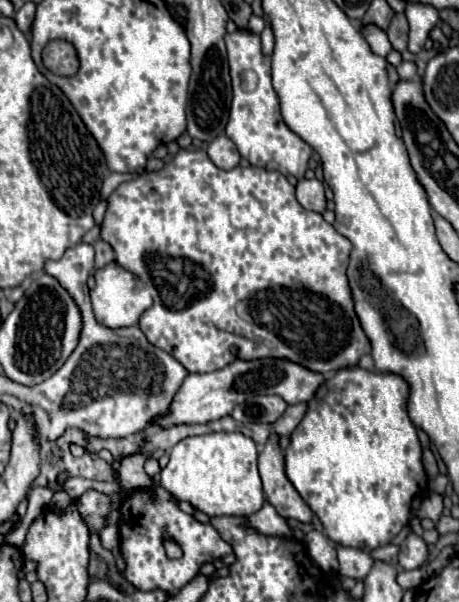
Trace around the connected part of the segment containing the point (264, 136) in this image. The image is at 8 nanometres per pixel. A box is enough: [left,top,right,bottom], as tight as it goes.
[225,30,311,180]

